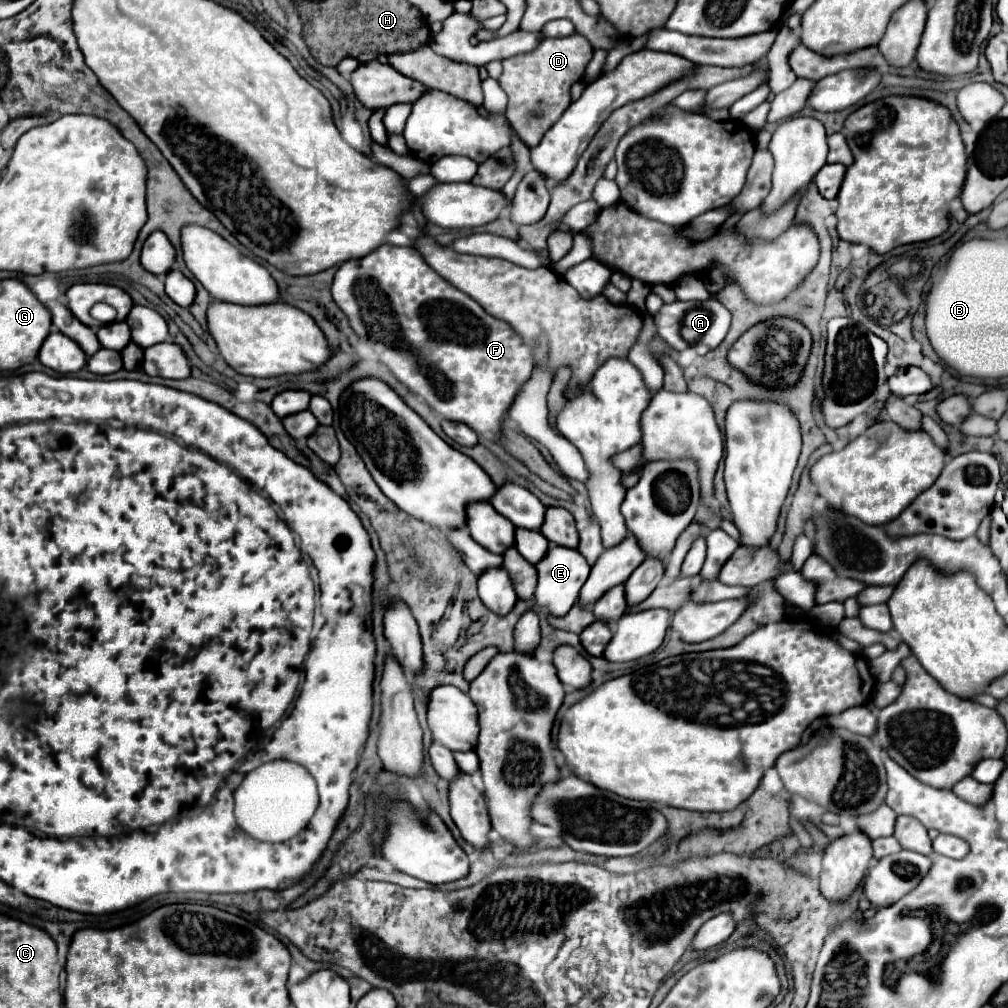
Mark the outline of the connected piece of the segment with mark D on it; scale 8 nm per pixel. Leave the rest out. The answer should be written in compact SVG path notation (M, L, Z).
M569 35L557 39L543 39L533 51L503 59L503 75L499 77L501 89L507 93L507 119L513 123L519 137L535 147L545 131L563 115L571 103L569 89L575 81L581 81L585 67L591 61L593 48L583 35Z

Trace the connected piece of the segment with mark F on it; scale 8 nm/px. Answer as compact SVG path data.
M383 245L367 257L345 261L335 273L333 299L347 315L353 331L367 343L377 343L371 347L379 361L385 363L403 385L421 395L435 413L443 419L469 425L477 435L493 433L493 439L501 441L503 417L533 371L529 347L521 343L521 337L513 333L505 321L497 321L485 313L475 299L437 275L413 247Z

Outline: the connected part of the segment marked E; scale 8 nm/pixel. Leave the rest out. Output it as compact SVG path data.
M551 545L545 559L541 563L537 563L535 567L539 571L539 585L535 589L535 605L545 607L549 611L549 615L553 615L553 617L567 615L567 611L575 605L583 583L589 577L589 569L591 569L589 563L585 561L585 557L579 555L577 549Z

